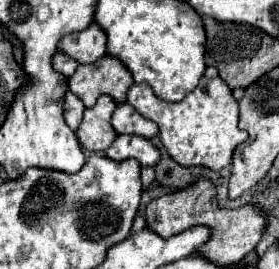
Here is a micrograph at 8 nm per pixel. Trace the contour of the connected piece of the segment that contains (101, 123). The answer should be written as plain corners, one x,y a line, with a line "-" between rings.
101,95
97,103
85,109
83,123
77,129
81,145
89,151
107,151
109,145
117,139
117,133
111,125
111,115
117,103
109,95

